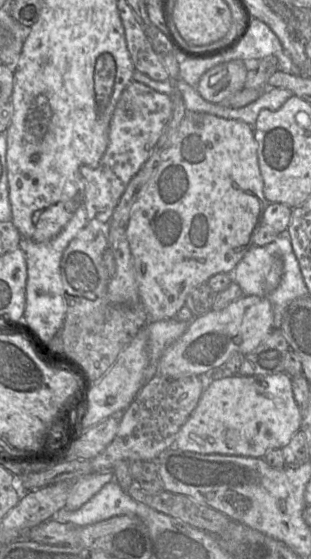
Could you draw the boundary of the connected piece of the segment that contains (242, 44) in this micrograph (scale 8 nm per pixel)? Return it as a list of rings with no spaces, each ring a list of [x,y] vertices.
[[[251,17],[247,26],[230,49],[214,55],[219,62],[226,60],[255,61],[274,56],[281,62],[290,62],[275,33],[262,21]]]

